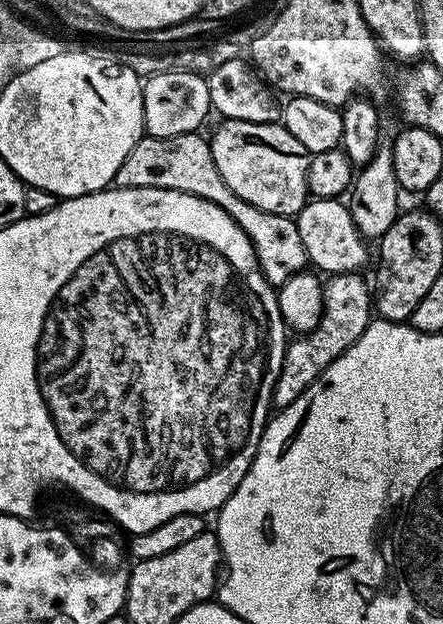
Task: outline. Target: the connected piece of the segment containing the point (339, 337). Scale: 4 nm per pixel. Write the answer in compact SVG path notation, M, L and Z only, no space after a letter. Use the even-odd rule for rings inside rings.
M344 271L338 275L330 274L324 280L323 309L321 320L315 329L298 334L297 339L288 344L283 357L283 365L279 377L273 386L273 407L280 409L291 405L299 393L307 389L307 385L314 383L369 327L371 322L371 287L364 279L364 274ZM329 279L329 280L328 280Z

